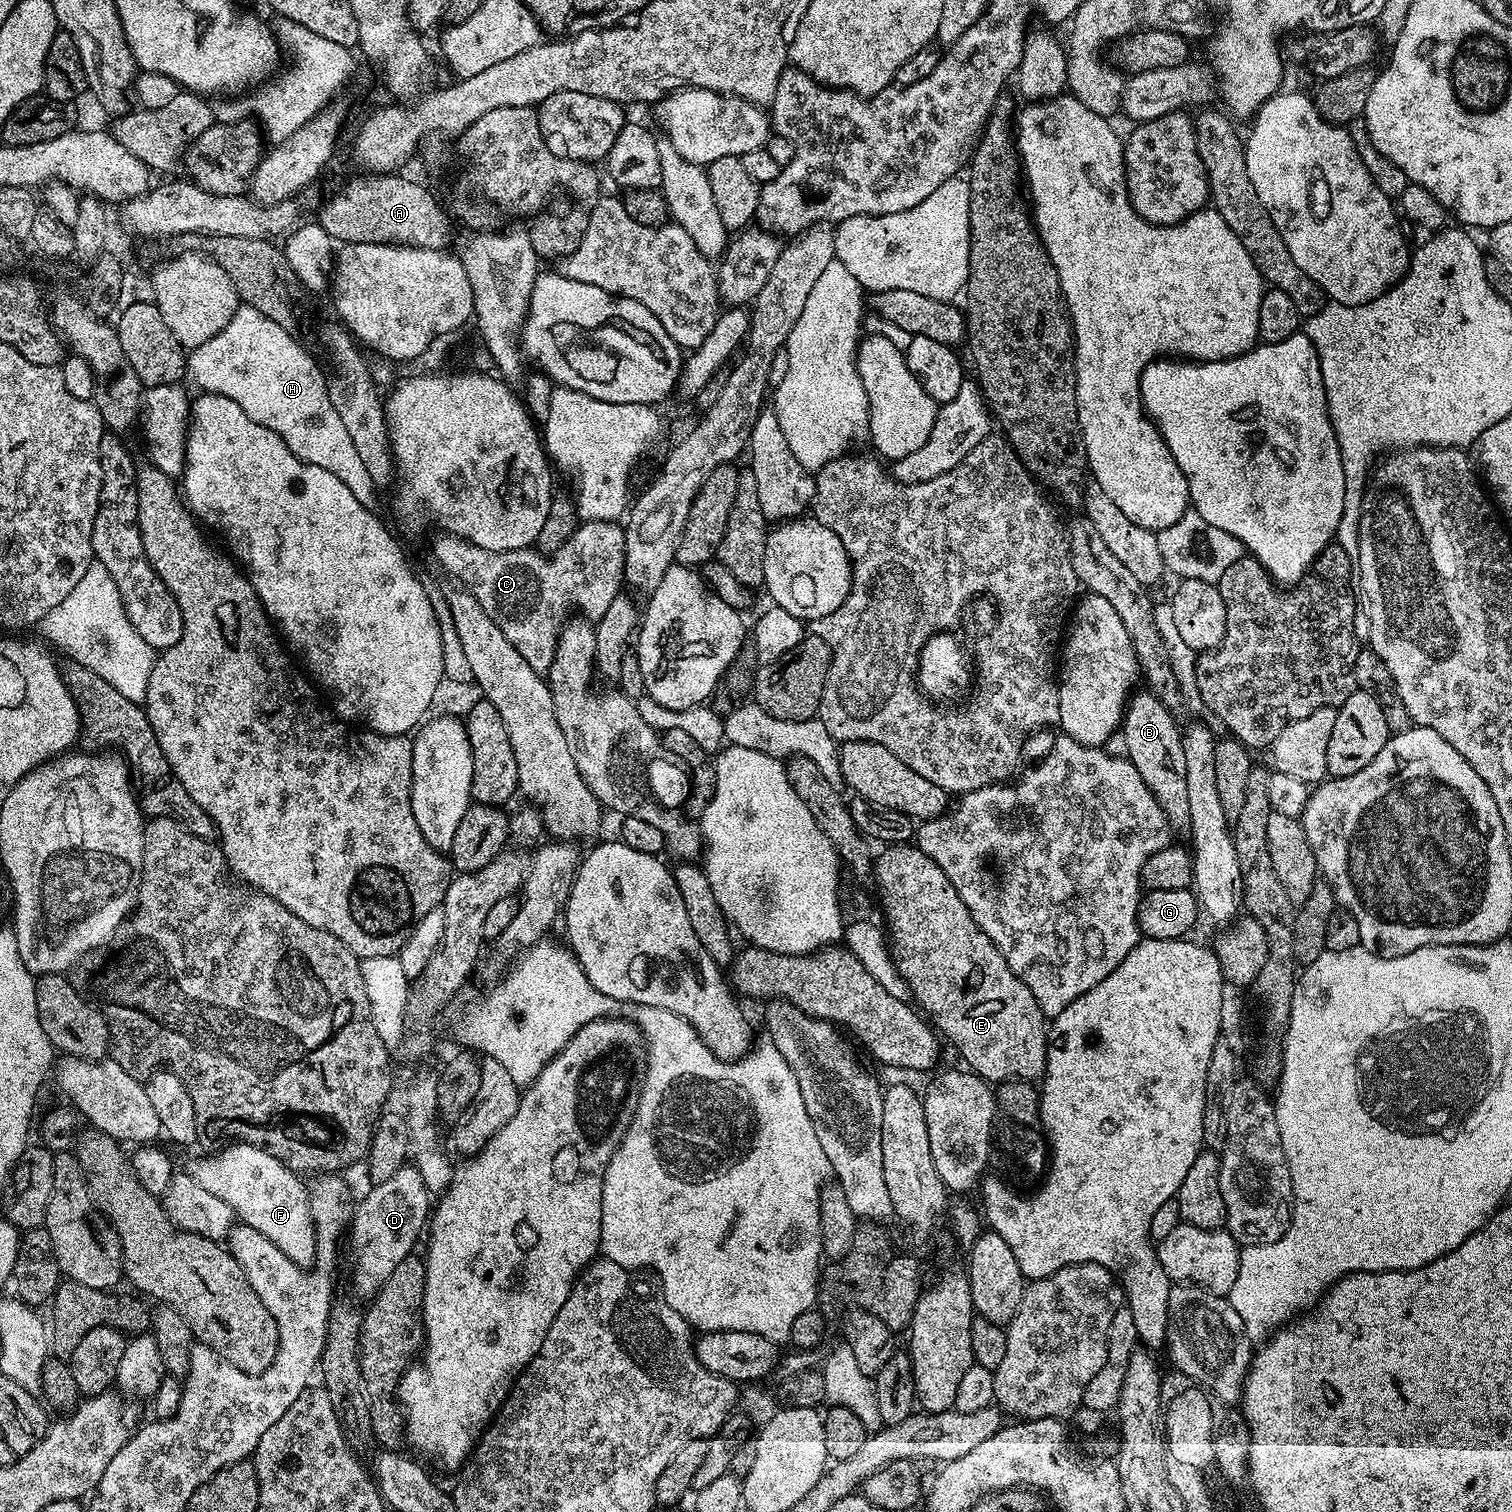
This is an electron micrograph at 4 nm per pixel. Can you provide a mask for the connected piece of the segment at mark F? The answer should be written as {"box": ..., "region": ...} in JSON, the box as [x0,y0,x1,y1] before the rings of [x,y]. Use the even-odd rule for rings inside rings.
{"box":[186,1143,316,1268],"region":[[[231,1143],[213,1154],[216,1155],[198,1158],[190,1163],[186,1168],[187,1175],[195,1178],[214,1197],[226,1202],[241,1223],[270,1238],[295,1264],[301,1268],[311,1267],[316,1259],[316,1228],[313,1226],[310,1192],[307,1185],[302,1184],[303,1179],[268,1152],[246,1143]]]}

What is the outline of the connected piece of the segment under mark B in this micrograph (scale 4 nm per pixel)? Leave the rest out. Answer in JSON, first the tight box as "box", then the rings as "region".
{"box":[1122,691,1192,833],"region":[[[1137,691],[1129,699],[1124,709],[1122,736],[1124,732],[1125,750],[1123,749],[1123,751],[1134,766],[1134,770],[1138,770],[1138,774],[1142,774],[1142,782],[1146,782],[1146,786],[1150,786],[1158,806],[1162,806],[1162,814],[1166,814],[1169,829],[1173,833],[1187,833],[1191,829],[1192,822],[1190,820],[1190,801],[1188,791],[1186,791],[1186,750],[1184,749],[1182,728],[1181,725],[1176,725],[1176,720],[1172,717],[1173,709],[1169,705],[1151,691],[1143,691]]]}

